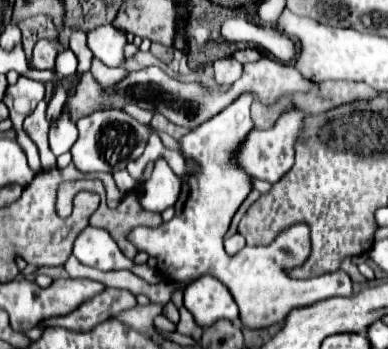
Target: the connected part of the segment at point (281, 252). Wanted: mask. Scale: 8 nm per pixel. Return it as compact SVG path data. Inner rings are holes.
M243 92L235 102L231 102L221 114L211 118L209 122L201 124L199 128L191 130L187 136L183 136L181 148L183 154L167 150L157 136L155 130L151 130L145 152L127 164L129 174L134 178L135 168L144 168L149 162L155 162L159 156L165 156L171 170L177 172L183 180L179 200L175 204L175 218L169 222L163 222L159 228L147 228L137 226L129 230L127 238L137 248L147 252L149 256L157 254L157 270L165 280L191 284L193 280L211 274L217 280L221 280L229 292L233 294L237 306L239 306L239 318L245 328L267 328L271 324L283 322L285 316L293 308L311 306L319 300L331 298L331 296L349 296L351 294L351 280L343 270L337 270L335 274L323 274L311 280L295 280L285 270L295 268L303 264L310 252L307 246L303 250L299 248L281 248L279 244L268 246L248 246L239 250L237 254L229 256L223 248L223 236L229 228L231 216L237 212L239 204L247 198L251 190L251 176L243 174L237 164L233 162L235 148L245 140L247 132L253 130L253 122L249 116L249 106L255 100L251 92ZM185 156L191 156L197 160L199 170L195 174L187 174L185 170Z

